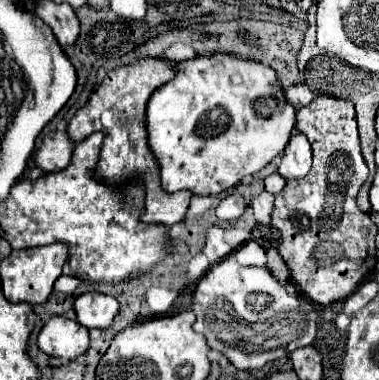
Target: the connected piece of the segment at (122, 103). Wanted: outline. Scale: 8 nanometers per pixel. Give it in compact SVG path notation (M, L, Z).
M149 56L149 58L135 60L127 66L119 66L105 76L105 80L87 100L87 104L79 108L77 114L71 118L67 128L73 142L81 142L89 134L93 134L93 130L105 130L103 158L97 164L97 176L101 174L101 180L107 180L107 184L117 184L117 186L129 182L129 178L133 176L141 176L147 188L143 222L159 222L165 226L173 226L175 222L185 218L193 194L189 190L179 190L177 194L169 194L161 188L159 164L155 162L155 156L147 144L145 110L151 94L159 86L175 78L175 74L177 74L177 62L171 62L167 58Z

